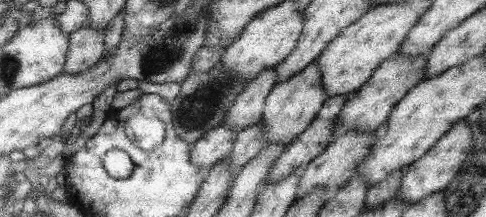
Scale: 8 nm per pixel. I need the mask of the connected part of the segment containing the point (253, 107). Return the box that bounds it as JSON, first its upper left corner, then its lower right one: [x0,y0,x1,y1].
[223,66,279,132]

